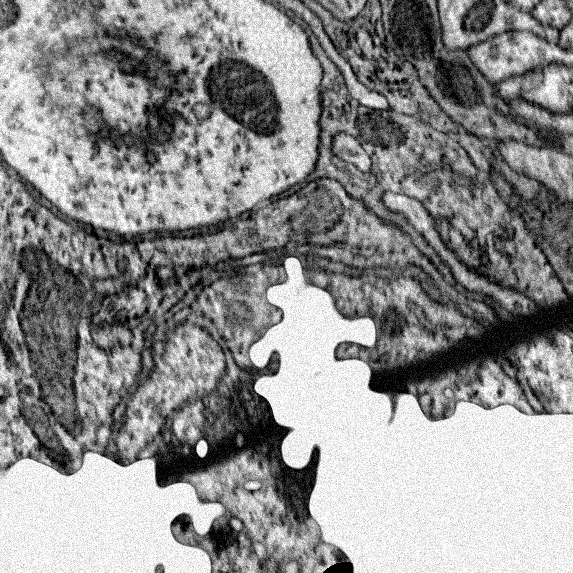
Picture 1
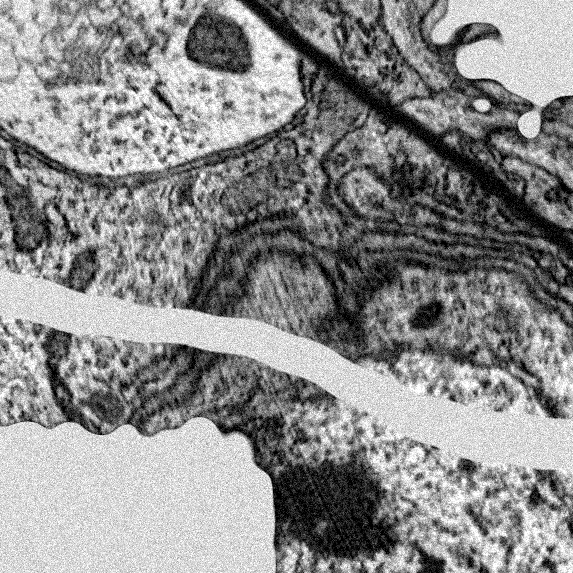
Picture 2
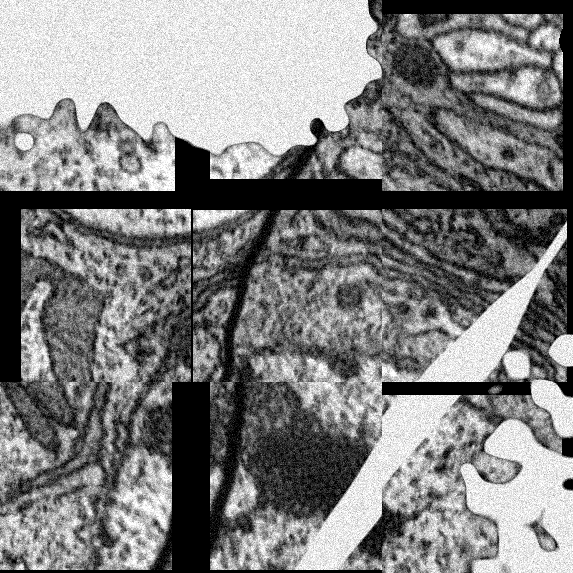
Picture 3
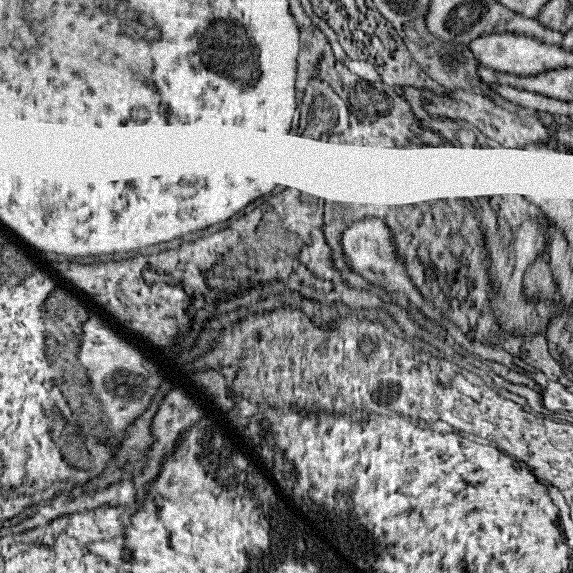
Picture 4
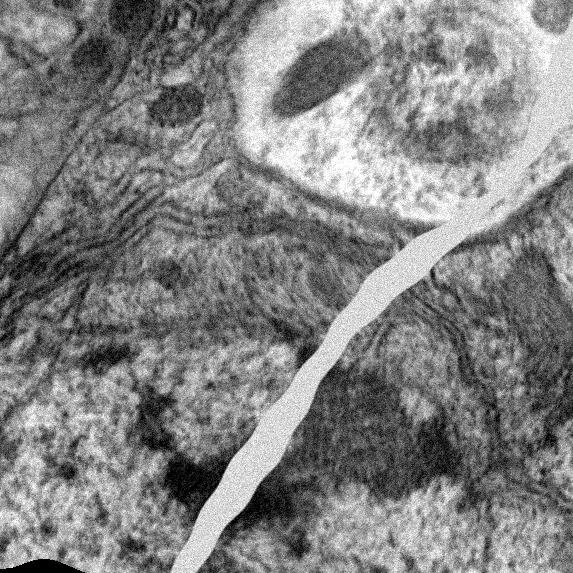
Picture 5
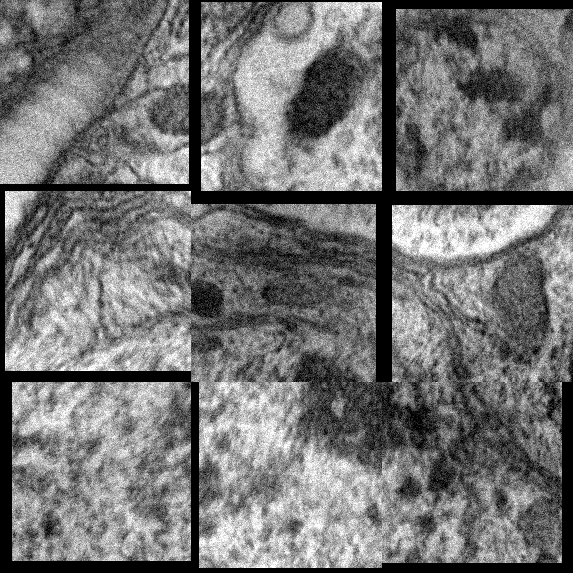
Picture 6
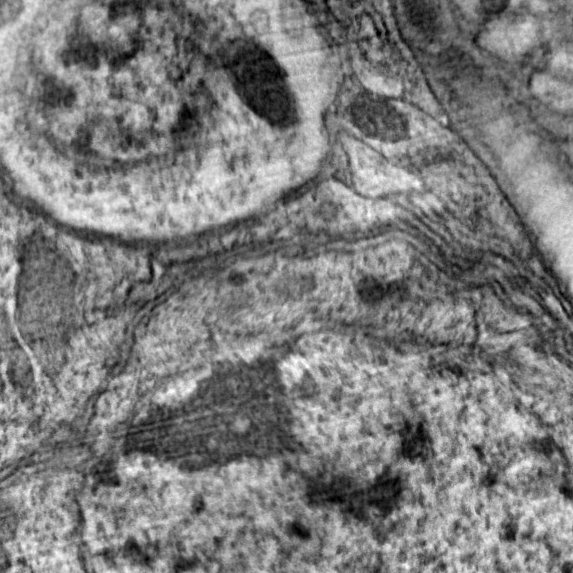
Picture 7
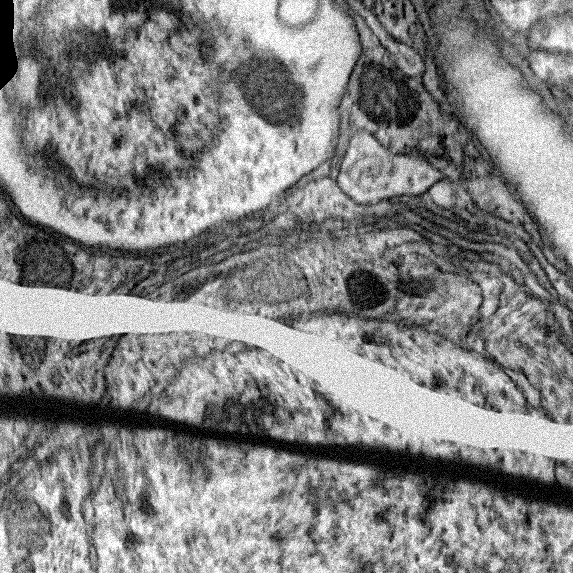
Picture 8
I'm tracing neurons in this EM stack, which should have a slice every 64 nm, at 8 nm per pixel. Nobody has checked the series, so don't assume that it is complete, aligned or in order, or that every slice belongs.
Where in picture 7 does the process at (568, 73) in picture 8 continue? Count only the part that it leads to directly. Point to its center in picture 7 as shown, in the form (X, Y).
(563, 99)

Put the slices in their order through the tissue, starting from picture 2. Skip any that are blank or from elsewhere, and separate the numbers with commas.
2, 4, 3, 1, 5, 7, 6, 8

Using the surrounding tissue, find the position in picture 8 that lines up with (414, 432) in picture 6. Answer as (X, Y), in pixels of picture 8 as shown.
(142, 434)

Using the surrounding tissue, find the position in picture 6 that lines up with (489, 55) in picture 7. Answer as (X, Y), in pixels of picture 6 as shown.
(72, 40)

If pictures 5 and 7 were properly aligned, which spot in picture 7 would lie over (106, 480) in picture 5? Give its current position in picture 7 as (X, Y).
(453, 490)

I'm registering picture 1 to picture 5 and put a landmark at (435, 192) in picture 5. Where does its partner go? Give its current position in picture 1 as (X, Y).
(114, 200)

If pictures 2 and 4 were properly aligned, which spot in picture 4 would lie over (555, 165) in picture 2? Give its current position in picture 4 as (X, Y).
(567, 219)

